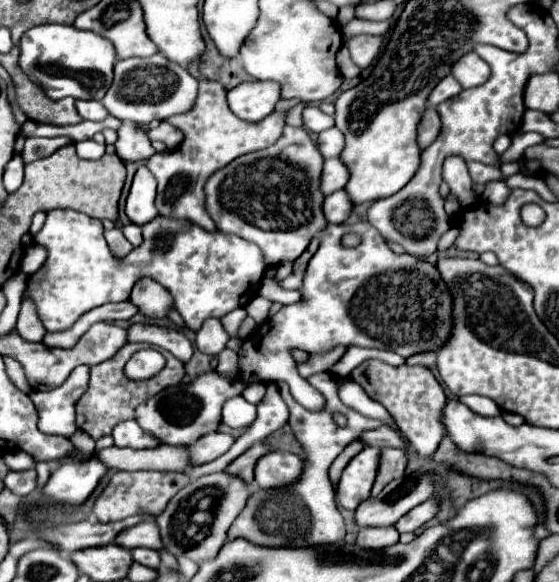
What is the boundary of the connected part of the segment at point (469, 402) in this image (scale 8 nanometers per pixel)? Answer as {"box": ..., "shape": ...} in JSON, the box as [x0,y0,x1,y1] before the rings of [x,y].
{"box":[459,395,501,417],"shape":[[[467,395],[467,397],[461,397],[459,399],[463,405],[467,405],[473,413],[481,415],[481,417],[497,417],[501,415],[501,409],[487,397],[483,395]]]}

